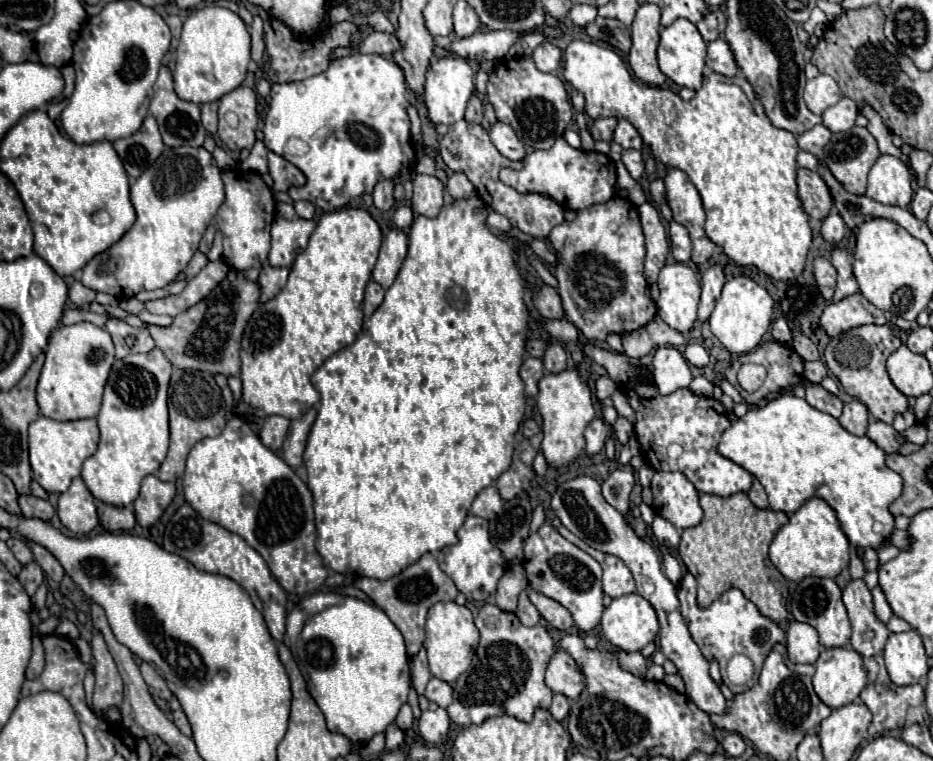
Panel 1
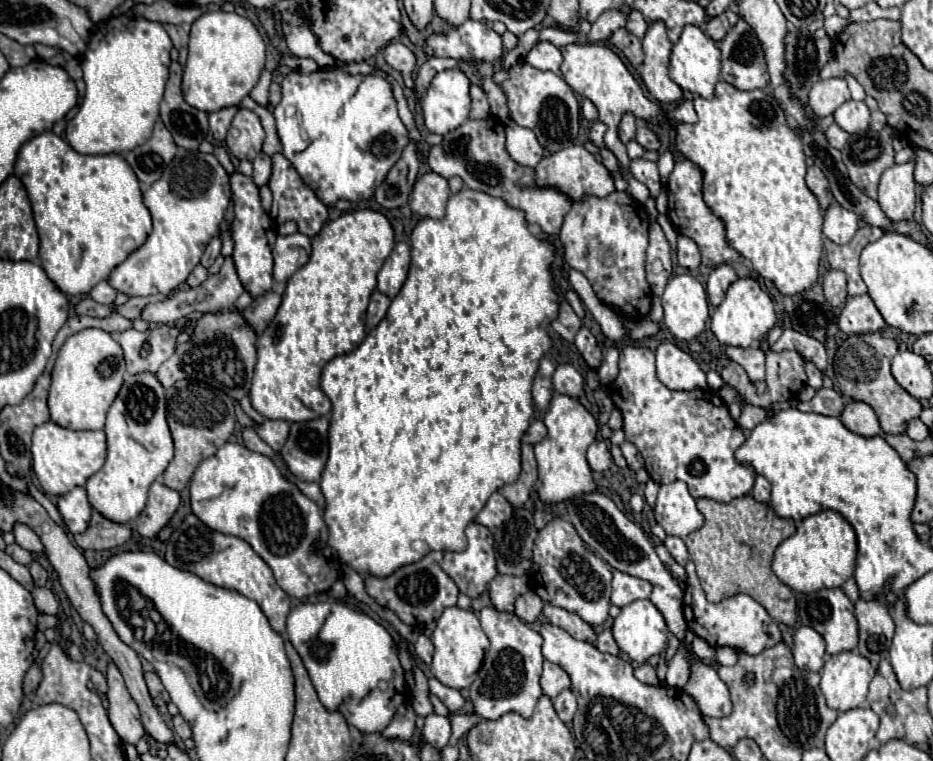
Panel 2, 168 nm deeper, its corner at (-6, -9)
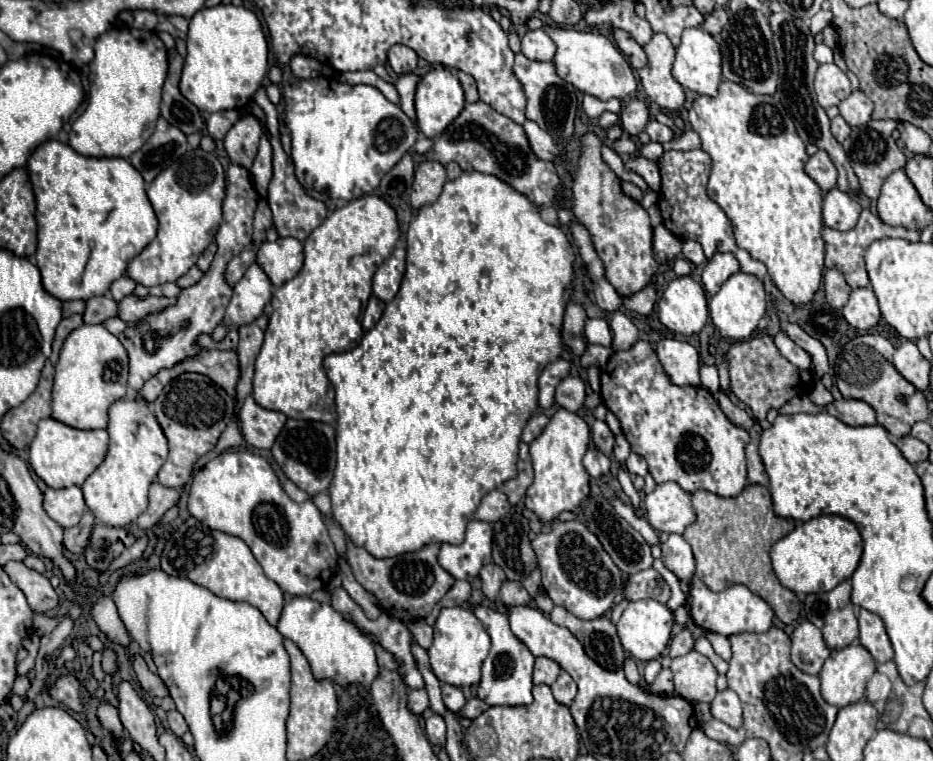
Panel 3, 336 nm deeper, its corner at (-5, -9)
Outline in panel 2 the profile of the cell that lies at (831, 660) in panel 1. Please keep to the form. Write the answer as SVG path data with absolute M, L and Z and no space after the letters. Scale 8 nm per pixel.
M842 651L826 657L820 689L826 705L836 711L850 711L866 701L868 685L876 669L866 657L854 651Z

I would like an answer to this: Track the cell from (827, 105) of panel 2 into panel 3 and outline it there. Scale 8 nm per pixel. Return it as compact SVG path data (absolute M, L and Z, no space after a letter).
M835 63L819 65L815 77L815 91L819 97L819 105L823 109L829 109L851 95L851 83Z

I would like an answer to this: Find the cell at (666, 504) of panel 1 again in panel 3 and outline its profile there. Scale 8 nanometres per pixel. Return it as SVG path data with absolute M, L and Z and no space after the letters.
M673 481L657 485L657 489L645 497L645 509L649 525L665 533L683 533L687 525L697 519L691 507L691 495Z

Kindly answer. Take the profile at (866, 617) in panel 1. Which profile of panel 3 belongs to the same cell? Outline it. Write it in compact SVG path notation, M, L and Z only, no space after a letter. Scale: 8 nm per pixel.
M859 609L859 643L873 655L877 663L893 659L893 647L881 617L867 609Z

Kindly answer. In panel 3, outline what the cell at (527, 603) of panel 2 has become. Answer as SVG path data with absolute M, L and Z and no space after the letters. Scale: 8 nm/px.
M505 581L501 591L499 591L499 597L501 601L507 605L507 607L517 607L517 605L531 605L533 597L523 589L521 583L517 581Z

